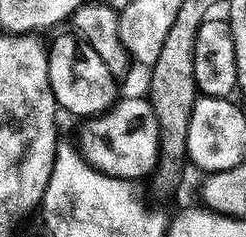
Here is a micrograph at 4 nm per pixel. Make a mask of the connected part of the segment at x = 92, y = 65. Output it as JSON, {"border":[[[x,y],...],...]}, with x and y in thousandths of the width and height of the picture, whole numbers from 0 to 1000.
{"border":[[[321,152],[244,156],[195,207],[195,329],[211,392],[228,409],[232,447],[321,502],[354,502],[423,477],[480,422],[472,392],[476,329],[398,249],[398,215],[366,198],[358,177]]]}

